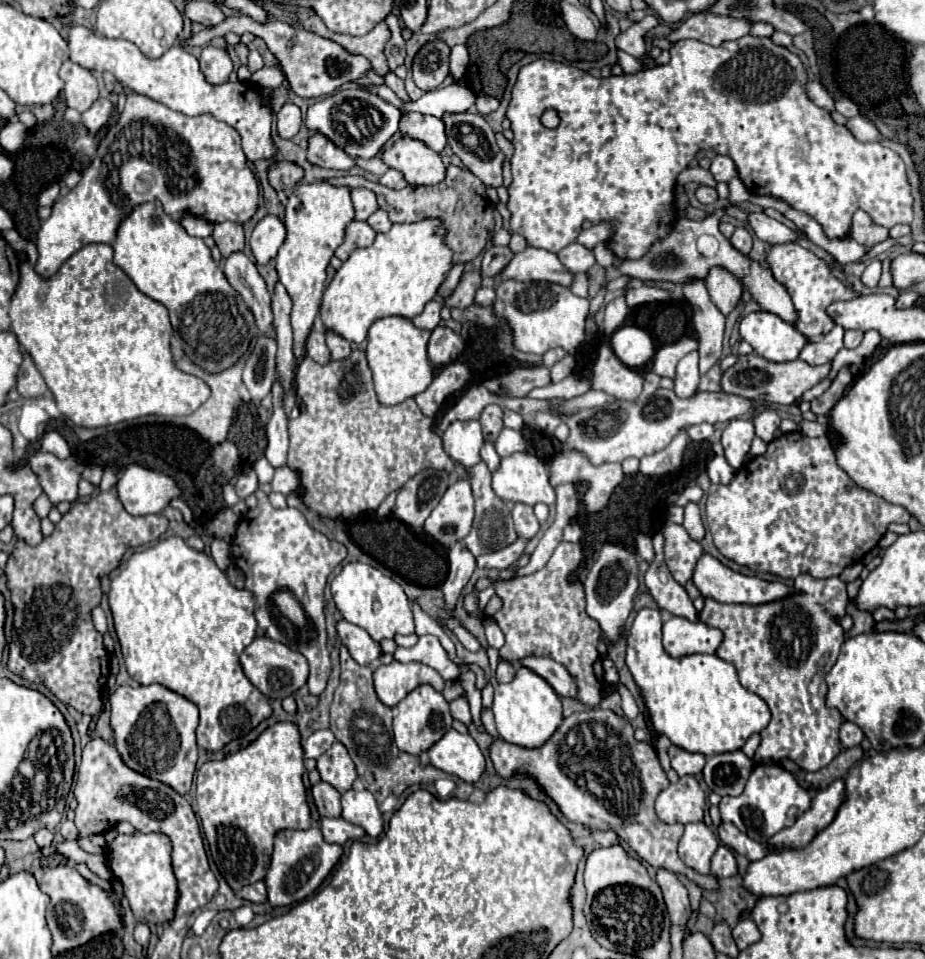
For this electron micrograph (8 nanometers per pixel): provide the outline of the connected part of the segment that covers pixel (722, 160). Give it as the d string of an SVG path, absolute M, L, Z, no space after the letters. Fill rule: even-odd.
M715 156L709 170L717 182L729 182L731 178L737 176L735 162L729 156Z

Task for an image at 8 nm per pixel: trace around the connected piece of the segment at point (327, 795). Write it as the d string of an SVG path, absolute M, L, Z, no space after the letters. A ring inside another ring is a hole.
M317 782L311 788L311 794L313 794L313 802L315 802L321 818L341 816L341 802L339 802L341 794L333 786L329 786L327 782Z

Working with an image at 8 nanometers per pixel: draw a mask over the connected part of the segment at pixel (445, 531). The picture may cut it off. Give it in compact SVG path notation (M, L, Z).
M459 480L447 488L437 508L425 520L425 532L443 546L463 540L473 524L473 494L467 480Z

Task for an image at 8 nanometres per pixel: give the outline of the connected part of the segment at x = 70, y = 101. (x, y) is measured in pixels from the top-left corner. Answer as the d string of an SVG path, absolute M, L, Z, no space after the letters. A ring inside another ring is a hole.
M65 60L59 70L59 76L65 82L63 92L69 108L85 112L99 98L95 76L87 68L81 68L77 62Z

